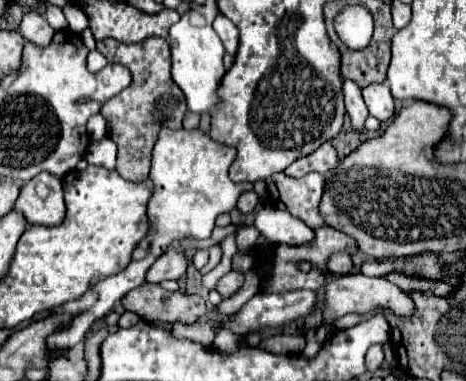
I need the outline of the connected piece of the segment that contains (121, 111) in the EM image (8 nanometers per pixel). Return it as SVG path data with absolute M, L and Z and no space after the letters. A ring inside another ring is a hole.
M149 37L141 43L119 43L115 39L97 41L97 51L111 63L125 65L133 81L119 95L105 101L101 115L107 119L107 135L117 143L117 171L127 181L145 181L151 171L151 151L159 135L161 125L179 129L183 115L187 113L187 101L183 91L171 77L171 51L169 43L161 37Z

